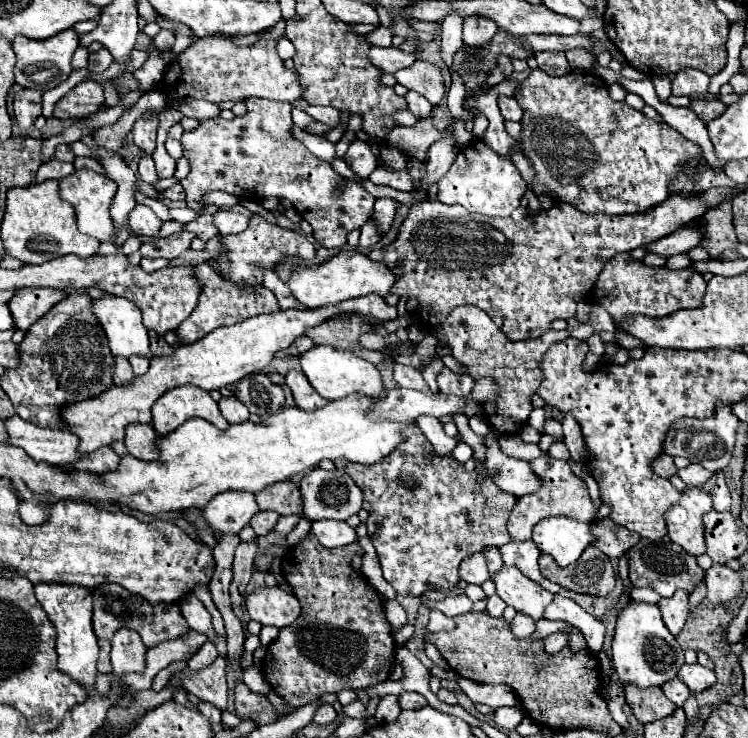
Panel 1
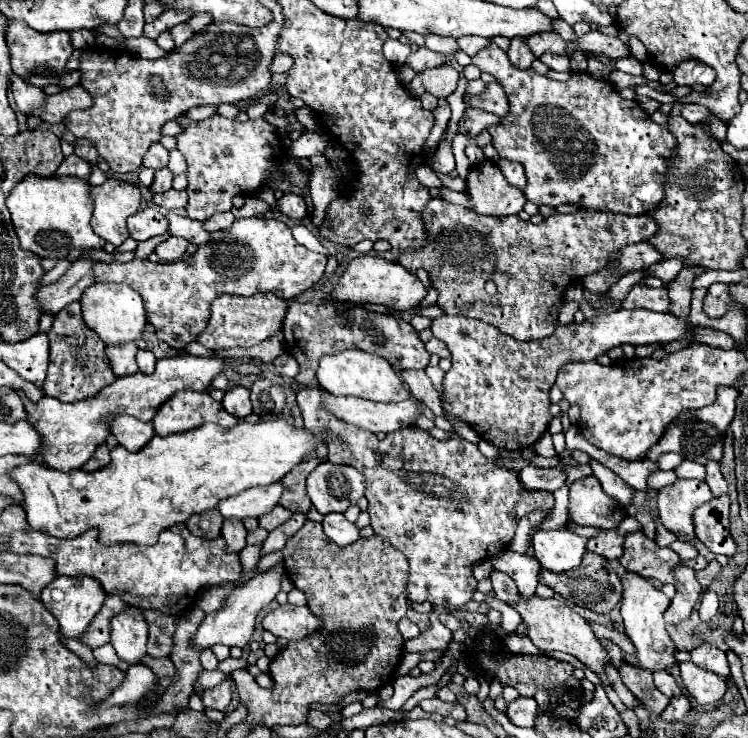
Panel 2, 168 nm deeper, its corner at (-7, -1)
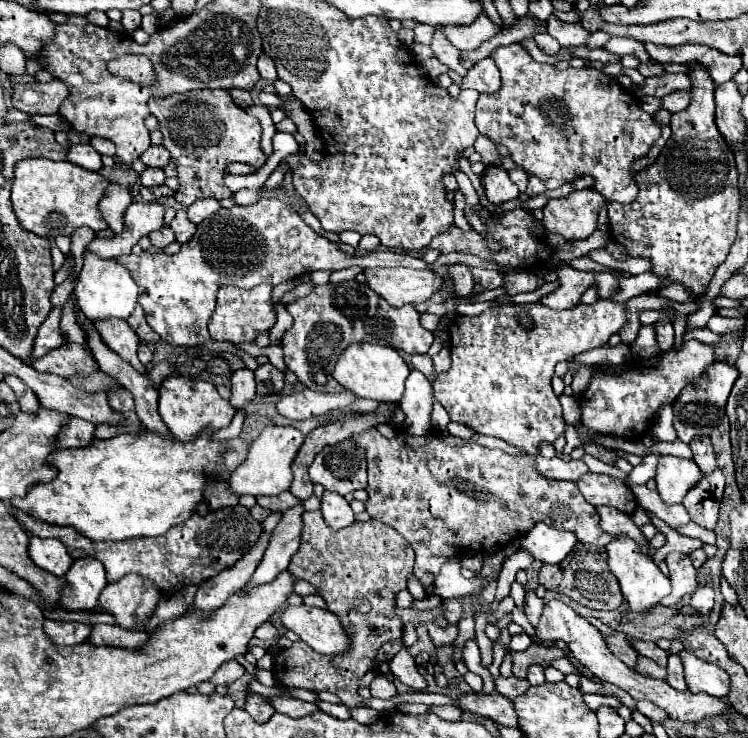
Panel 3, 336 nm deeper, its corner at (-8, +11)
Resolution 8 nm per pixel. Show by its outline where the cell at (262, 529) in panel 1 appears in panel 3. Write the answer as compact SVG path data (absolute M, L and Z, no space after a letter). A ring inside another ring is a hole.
M281 492L277 496L257 496L257 504L263 508L269 508L271 512L283 512L287 508L297 506L299 500L291 492Z

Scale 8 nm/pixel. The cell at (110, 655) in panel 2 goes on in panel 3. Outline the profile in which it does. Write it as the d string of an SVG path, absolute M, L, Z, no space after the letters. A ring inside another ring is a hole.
M95 624L91 628L91 634L87 642L93 646L121 646L121 648L141 648L145 644L147 632L143 630L127 630L121 626L109 626L109 624Z

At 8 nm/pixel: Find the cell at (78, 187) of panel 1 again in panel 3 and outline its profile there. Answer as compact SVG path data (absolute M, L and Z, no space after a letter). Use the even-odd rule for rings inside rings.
M111 184L107 190L107 196L101 200L101 212L109 224L109 228L117 234L123 230L123 212L131 204L131 192Z

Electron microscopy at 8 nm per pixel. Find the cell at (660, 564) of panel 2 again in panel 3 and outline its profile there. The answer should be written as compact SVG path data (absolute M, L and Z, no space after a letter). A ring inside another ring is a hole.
M597 506L595 510L599 514L599 524L601 524L601 528L605 532L609 532L611 536L615 536L615 534L629 534L631 538L635 538L639 542L641 548L649 550L649 540L641 534L641 530L633 524L633 520L627 514L619 512L619 510L611 508L611 506Z

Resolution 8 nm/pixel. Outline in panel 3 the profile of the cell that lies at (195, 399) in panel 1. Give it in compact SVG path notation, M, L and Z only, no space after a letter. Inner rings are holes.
M169 376L161 382L159 388L159 414L167 424L169 432L177 440L189 442L195 440L201 432L215 432L229 426L235 416L235 408L217 394L211 382L183 378L183 376Z

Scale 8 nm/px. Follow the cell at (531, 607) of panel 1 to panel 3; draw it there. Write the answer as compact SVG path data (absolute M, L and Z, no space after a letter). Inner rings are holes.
M553 600L551 604L545 604L543 608L543 616L541 616L541 622L535 630L537 638L539 640L565 640L571 654L597 678L601 678L603 682L611 682L615 686L619 686L621 690L625 690L627 694L631 694L631 698L635 700L647 700L647 702L653 702L657 704L659 708L663 708L671 718L679 720L679 722L699 722L699 720L705 720L705 718L715 718L719 714L725 714L729 712L729 704L723 702L721 698L713 698L709 694L693 694L689 690L685 692L677 692L675 688L671 688L665 680L655 680L655 678L649 678L649 676L641 676L637 674L635 670L631 670L627 664L623 664L621 660L617 660L617 656L613 656L607 648L605 648L605 642L601 638L601 632L591 626L585 618L581 618L579 614L575 614L573 608L569 608L567 604L559 602L559 600Z

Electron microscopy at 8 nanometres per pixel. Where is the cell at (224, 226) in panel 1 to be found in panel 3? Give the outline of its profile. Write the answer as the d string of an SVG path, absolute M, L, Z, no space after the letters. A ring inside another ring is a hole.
M209 198L209 200L197 200L193 202L189 208L187 208L187 214L189 214L189 222L193 224L199 224L201 220L205 220L207 216L211 216L213 212L217 212L221 206L217 200Z

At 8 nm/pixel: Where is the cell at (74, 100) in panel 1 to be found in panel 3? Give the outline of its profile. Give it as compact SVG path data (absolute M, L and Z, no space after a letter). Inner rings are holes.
M61 80L49 84L29 82L13 86L13 108L27 114L57 114L59 104L69 96L69 88Z

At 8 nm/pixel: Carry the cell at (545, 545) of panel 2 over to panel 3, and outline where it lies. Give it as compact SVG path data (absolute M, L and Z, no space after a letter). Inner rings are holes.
M537 522L517 544L517 550L529 552L535 560L545 564L561 564L563 558L573 550L577 538L573 532L549 528L543 522Z

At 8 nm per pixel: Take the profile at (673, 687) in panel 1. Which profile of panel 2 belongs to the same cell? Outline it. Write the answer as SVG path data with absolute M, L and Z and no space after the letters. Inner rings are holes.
M654 672L654 684L668 698L678 698L684 694L684 688L668 672Z

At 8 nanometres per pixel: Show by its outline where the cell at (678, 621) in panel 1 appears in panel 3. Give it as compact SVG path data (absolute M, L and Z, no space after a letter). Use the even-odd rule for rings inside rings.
M671 552L667 556L669 566L669 580L671 580L671 594L661 600L663 606L671 606L681 600L685 594L693 594L697 588L697 570L691 564L691 558L681 552Z

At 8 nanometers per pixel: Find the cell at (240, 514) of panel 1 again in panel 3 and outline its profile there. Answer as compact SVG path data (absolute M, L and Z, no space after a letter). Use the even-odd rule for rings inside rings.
M267 426L259 438L253 440L249 456L245 460L245 464L241 464L241 468L237 468L233 472L233 476L229 478L231 490L235 494L251 494L251 496L273 496L273 494L281 494L285 490L289 490L291 480L293 480L293 472L291 472L291 462L295 460L299 448L303 446L305 436L293 428L293 426Z

